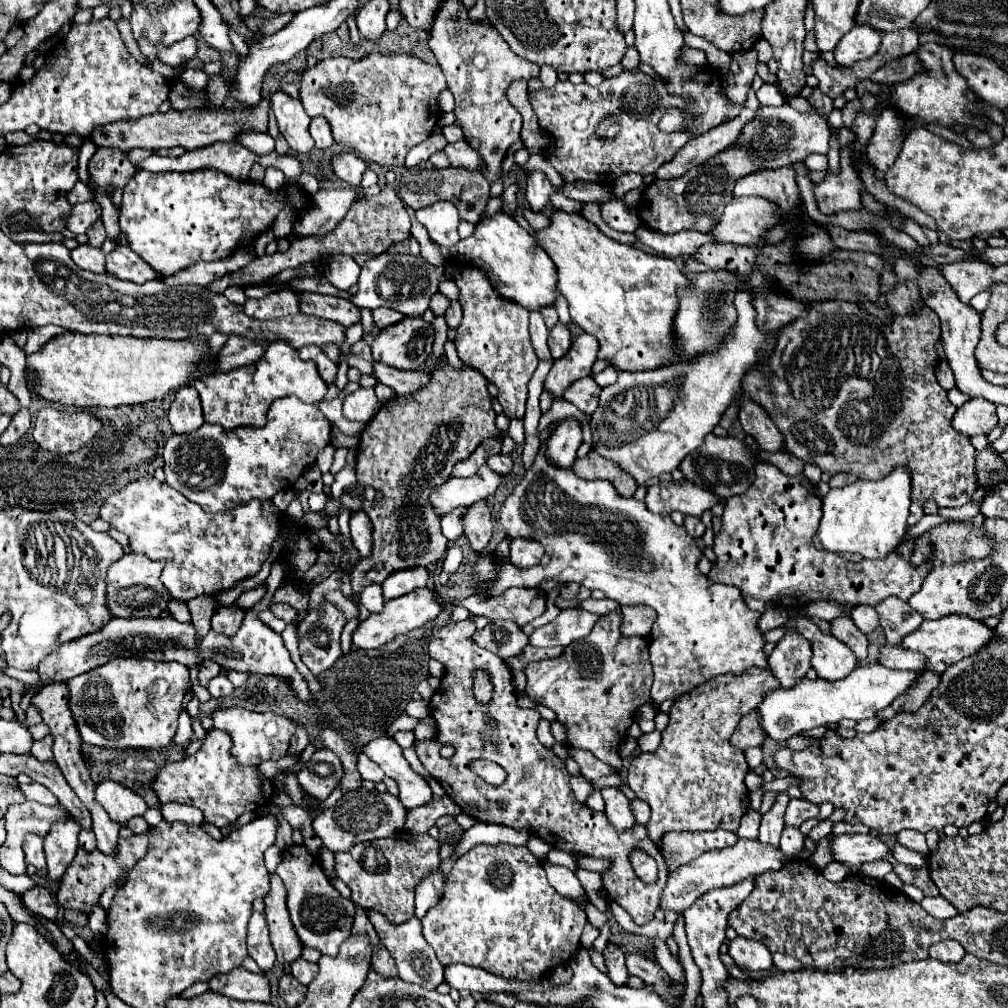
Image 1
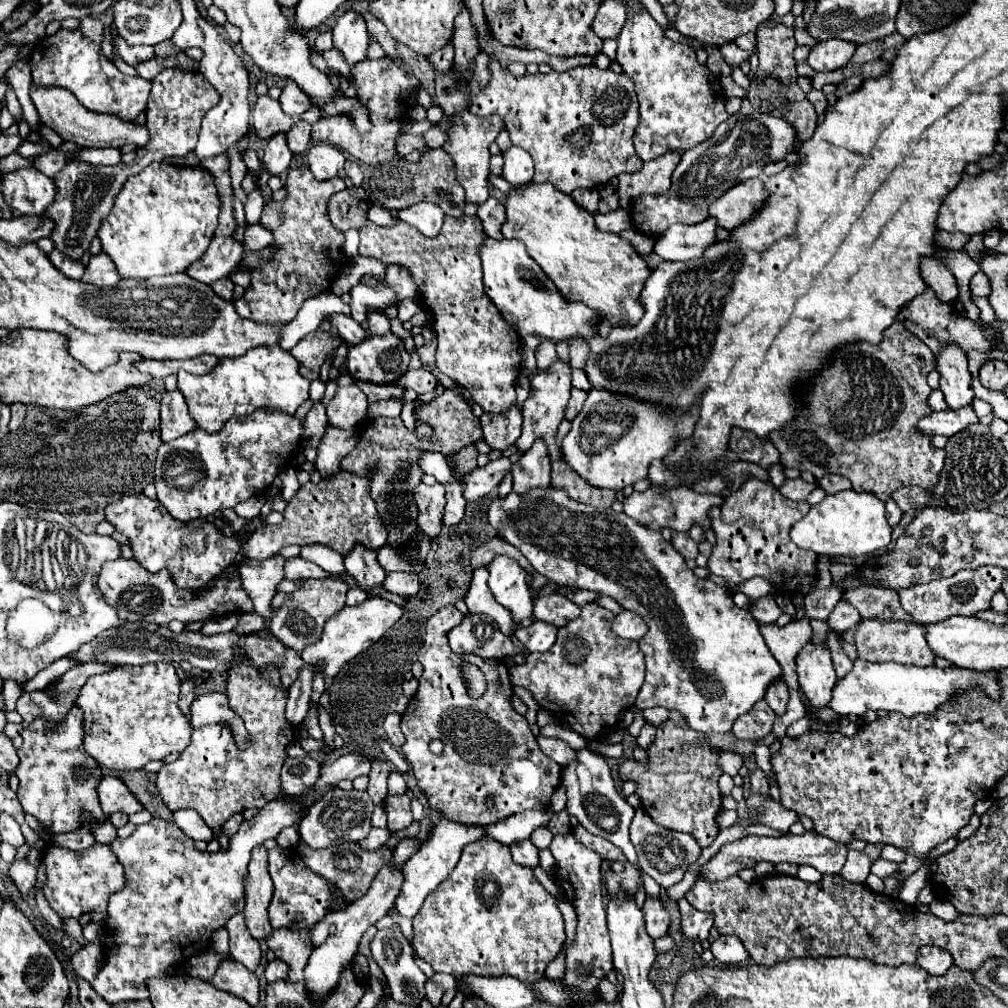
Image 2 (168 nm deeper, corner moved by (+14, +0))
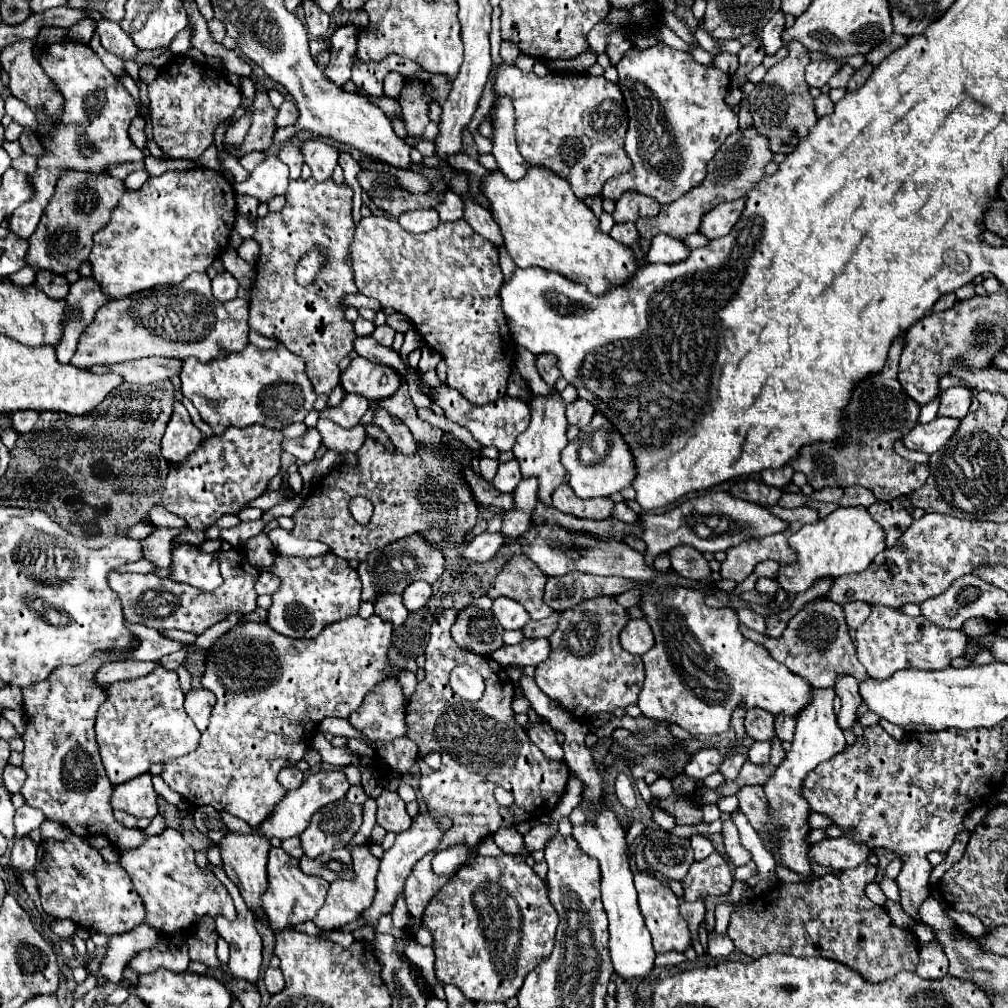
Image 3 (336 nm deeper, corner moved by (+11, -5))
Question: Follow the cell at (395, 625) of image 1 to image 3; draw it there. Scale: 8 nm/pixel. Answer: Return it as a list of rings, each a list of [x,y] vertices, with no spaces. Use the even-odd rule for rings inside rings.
[[[358,615],[350,617],[350,619],[344,619],[344,621],[336,621],[332,625],[328,625],[316,639],[290,639],[290,637],[284,637],[276,631],[272,631],[266,623],[246,623],[242,627],[232,627],[224,637],[220,637],[212,649],[208,649],[208,659],[206,659],[206,673],[202,677],[202,685],[206,689],[210,689],[214,695],[216,695],[216,707],[212,709],[212,717],[210,717],[210,725],[208,729],[202,733],[202,739],[200,739],[200,745],[198,749],[192,753],[192,755],[186,755],[184,759],[176,759],[172,763],[166,763],[164,765],[164,771],[162,771],[162,779],[166,781],[166,785],[176,791],[178,795],[182,795],[182,799],[190,805],[190,807],[202,807],[202,805],[212,805],[216,811],[226,811],[226,813],[232,813],[240,819],[244,819],[246,823],[250,823],[250,827],[258,827],[258,823],[262,823],[268,813],[274,809],[274,805],[286,795],[284,787],[276,781],[276,775],[284,769],[284,767],[294,767],[306,753],[306,745],[312,741],[314,737],[314,731],[318,729],[320,721],[324,717],[344,717],[348,719],[352,711],[356,711],[366,693],[390,671],[386,671],[388,663],[386,663],[386,651],[388,651],[388,645],[390,645],[390,639],[392,639],[392,623],[384,621],[380,615],[372,615],[368,619],[362,619]]]

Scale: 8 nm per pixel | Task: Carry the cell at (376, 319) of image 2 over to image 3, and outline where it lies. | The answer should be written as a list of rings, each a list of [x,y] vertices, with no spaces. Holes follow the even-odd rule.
[[[380,325],[380,327],[376,327],[374,329],[374,333],[372,333],[372,337],[380,343],[380,345],[384,345],[384,347],[392,347],[392,341],[394,341],[394,329],[392,327],[388,327],[388,325]]]

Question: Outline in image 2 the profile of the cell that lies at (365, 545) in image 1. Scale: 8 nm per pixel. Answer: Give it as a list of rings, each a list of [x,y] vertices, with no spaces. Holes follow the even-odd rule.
[[[355,546],[345,556],[345,570],[365,592],[369,592],[375,586],[383,586],[383,580],[387,576],[385,570],[381,570],[381,566],[377,564],[377,552],[367,550],[363,546]]]

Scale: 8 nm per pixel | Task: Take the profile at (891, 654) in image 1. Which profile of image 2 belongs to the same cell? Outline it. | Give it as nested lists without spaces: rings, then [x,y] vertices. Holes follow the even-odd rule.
[[[865,618],[855,630],[857,654],[865,662],[899,662],[913,666],[929,666],[935,660],[933,650],[925,642],[925,626],[919,622],[899,622],[899,620],[881,620]]]

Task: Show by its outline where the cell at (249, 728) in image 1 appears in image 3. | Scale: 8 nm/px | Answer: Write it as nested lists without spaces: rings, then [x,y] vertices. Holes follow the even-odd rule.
[[[194,689],[186,695],[184,707],[186,707],[186,713],[190,715],[190,719],[196,723],[198,731],[206,729],[214,703],[216,703],[216,695],[208,689]]]

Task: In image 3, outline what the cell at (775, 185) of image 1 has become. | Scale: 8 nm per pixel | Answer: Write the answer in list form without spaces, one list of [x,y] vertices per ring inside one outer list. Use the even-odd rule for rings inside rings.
[[[736,199],[732,203],[720,203],[716,211],[710,211],[708,215],[704,215],[700,233],[704,233],[708,239],[718,239],[718,237],[728,235],[734,223],[740,219],[744,211],[744,203],[746,199]]]

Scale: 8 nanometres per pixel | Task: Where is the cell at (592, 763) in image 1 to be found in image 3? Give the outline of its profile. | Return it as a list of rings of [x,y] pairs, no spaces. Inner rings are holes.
[[[546,723],[528,727],[528,737],[532,739],[532,743],[534,743],[548,759],[552,759],[552,761],[562,761],[562,759],[564,759],[564,749],[562,749],[562,745],[556,741],[556,733],[552,731],[552,727],[548,727]]]

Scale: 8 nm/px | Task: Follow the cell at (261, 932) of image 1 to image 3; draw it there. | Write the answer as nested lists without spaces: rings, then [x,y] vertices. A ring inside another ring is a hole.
[[[213,867],[213,873],[227,888],[233,901],[237,917],[234,921],[216,919],[216,931],[230,945],[230,971],[240,977],[256,983],[262,963],[262,939],[254,927],[254,917],[244,905],[238,887],[232,883],[223,868]]]

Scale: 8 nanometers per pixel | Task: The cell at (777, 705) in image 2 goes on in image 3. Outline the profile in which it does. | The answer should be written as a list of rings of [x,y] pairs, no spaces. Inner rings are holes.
[[[776,715],[776,737],[782,741],[792,741],[796,719],[790,715]]]

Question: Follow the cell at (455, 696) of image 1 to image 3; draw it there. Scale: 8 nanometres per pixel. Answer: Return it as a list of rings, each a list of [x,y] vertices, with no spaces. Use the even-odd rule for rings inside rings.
[[[446,609],[430,627],[430,641],[426,647],[426,677],[418,683],[410,705],[406,707],[406,735],[418,745],[418,767],[420,767],[420,793],[428,805],[428,813],[434,819],[448,817],[452,827],[444,831],[440,845],[424,855],[406,879],[404,897],[412,917],[420,919],[428,901],[436,891],[450,879],[434,875],[430,861],[436,851],[450,847],[452,843],[468,843],[474,847],[482,837],[498,831],[498,827],[514,827],[536,815],[552,809],[564,795],[570,771],[564,761],[544,759],[542,751],[530,743],[528,733],[516,723],[512,711],[514,685],[506,669],[492,657],[472,655],[456,645],[450,637],[450,627],[458,617],[456,609]],[[456,665],[470,665],[476,669],[486,683],[486,691],[478,701],[464,701],[452,693],[448,685],[450,671]],[[438,751],[442,755],[442,767],[430,769],[424,763],[426,753]],[[504,787],[512,793],[514,803],[502,807],[494,799],[494,789]]]

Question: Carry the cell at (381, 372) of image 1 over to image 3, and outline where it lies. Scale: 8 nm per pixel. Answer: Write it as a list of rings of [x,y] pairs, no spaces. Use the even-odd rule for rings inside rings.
[[[440,385],[440,387],[432,387],[430,399],[444,409],[444,415],[450,421],[466,427],[480,445],[496,447],[498,451],[510,451],[514,447],[518,435],[524,433],[530,423],[528,403],[520,401],[520,399],[512,399],[508,395],[504,395],[504,399],[498,399],[496,403],[488,403],[484,407],[472,407],[472,403],[468,403],[464,397],[460,397],[458,391],[452,391],[450,387]]]

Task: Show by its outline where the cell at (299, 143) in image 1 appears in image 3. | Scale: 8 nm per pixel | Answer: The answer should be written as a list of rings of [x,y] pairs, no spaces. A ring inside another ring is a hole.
[[[270,153],[244,183],[234,183],[236,197],[252,195],[258,201],[268,201],[274,195],[286,193],[288,187],[288,167],[280,161],[278,155]]]

